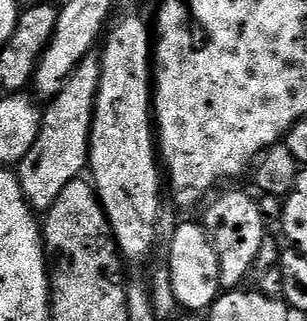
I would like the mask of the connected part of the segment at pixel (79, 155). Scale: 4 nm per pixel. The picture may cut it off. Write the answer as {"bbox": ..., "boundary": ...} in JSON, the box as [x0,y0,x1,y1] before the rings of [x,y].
{"bbox":[16,52,101,212],"boundary":[[[94,52],[86,54],[84,60],[80,60],[80,64],[68,76],[68,80],[60,88],[60,92],[49,99],[48,105],[42,111],[40,136],[36,136],[36,144],[32,144],[32,152],[28,152],[28,156],[24,156],[24,160],[16,167],[24,196],[30,207],[36,212],[50,210],[52,204],[56,204],[56,196],[60,196],[61,190],[67,184],[72,184],[72,180],[83,177],[84,171],[87,169],[90,161],[90,129],[94,123],[94,105],[98,99],[101,79],[101,57]]]}

